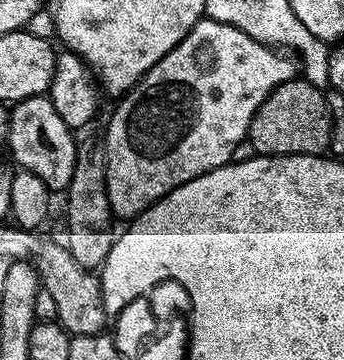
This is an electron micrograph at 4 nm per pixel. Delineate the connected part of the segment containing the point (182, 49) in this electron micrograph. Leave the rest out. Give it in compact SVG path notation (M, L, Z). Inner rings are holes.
M208 19L197 21L195 27L191 27L188 35L170 53L163 55L163 59L159 59L159 63L155 63L155 67L151 67L151 71L147 71L141 76L141 80L116 102L116 105L118 104L117 110L109 117L109 126L105 129L103 140L105 142L105 154L107 155L107 199L113 208L114 218L129 217L128 219L136 219L146 209L153 208L156 201L161 201L168 193L175 191L175 187L179 187L191 179L199 179L207 171L224 169L226 165L233 161L235 147L239 147L239 143L248 138L251 119L255 115L255 111L259 111L263 99L267 99L267 95L271 95L271 91L275 91L275 87L294 80L298 73L298 62L288 52L278 51L268 45L259 43L255 39L251 39L251 35L239 31L233 25Z

